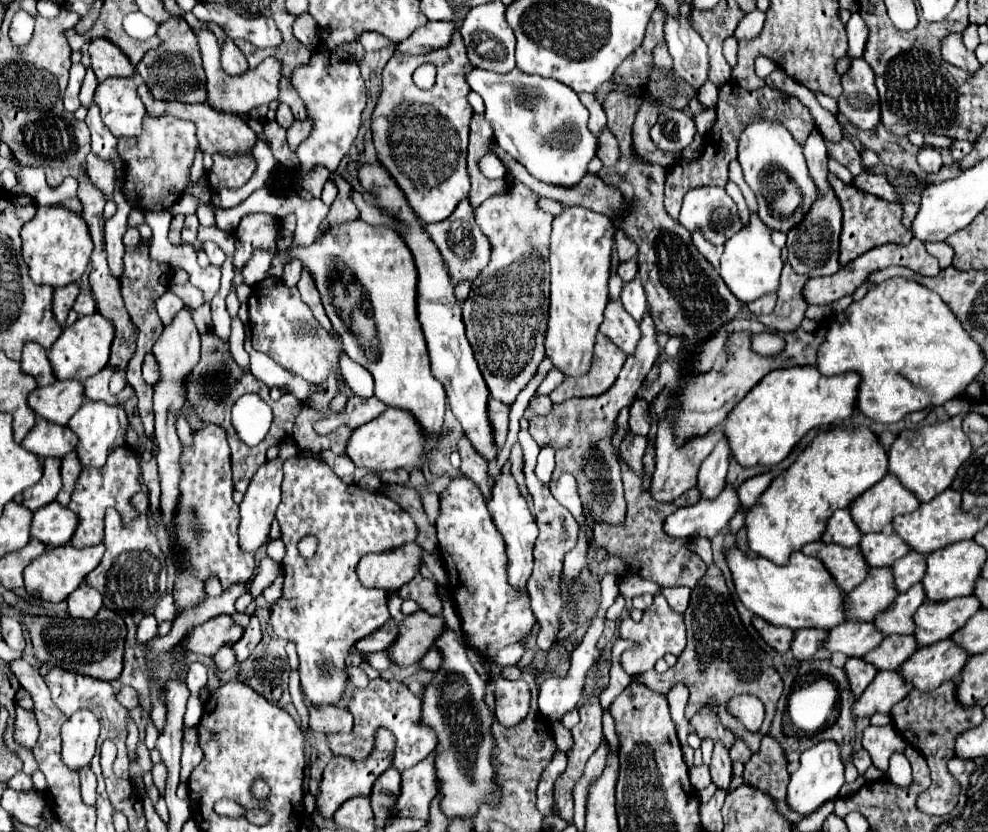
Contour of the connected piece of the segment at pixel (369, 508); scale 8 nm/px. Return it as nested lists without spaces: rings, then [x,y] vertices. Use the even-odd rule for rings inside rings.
[[[292,457],[284,461],[282,503],[276,511],[282,541],[286,545],[286,557],[282,561],[284,587],[282,597],[270,607],[270,625],[282,639],[294,639],[298,647],[298,673],[304,701],[312,707],[336,705],[348,685],[346,657],[354,649],[356,641],[372,635],[388,619],[388,593],[384,589],[366,589],[356,577],[356,565],[366,553],[386,553],[406,543],[416,541],[416,523],[410,513],[400,509],[390,497],[380,491],[368,491],[360,485],[346,485],[324,461],[312,457]],[[304,535],[318,537],[318,551],[312,559],[302,559],[296,545]]]

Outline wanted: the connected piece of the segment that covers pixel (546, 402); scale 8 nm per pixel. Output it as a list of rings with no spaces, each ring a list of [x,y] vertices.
[[[538,397],[538,399],[532,399],[530,405],[528,405],[528,409],[526,409],[526,413],[524,413],[524,417],[530,419],[530,417],[534,417],[534,415],[546,415],[546,413],[552,411],[552,407],[554,407],[554,405],[552,405],[550,397]]]

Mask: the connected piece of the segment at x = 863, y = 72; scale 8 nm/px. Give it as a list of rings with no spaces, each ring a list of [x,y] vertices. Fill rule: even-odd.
[[[862,57],[852,59],[850,69],[840,81],[844,91],[838,97],[838,111],[858,129],[874,129],[878,125],[880,101],[872,67]]]

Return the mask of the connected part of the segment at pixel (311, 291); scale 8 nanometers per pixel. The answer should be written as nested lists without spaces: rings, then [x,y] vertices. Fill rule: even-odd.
[[[303,269],[302,271],[301,279],[297,284],[297,288],[300,292],[302,301],[308,305],[314,317],[320,321],[320,325],[338,337],[338,333],[332,329],[330,319],[326,317],[326,312],[321,302],[321,296],[315,287],[314,279],[306,269]]]

